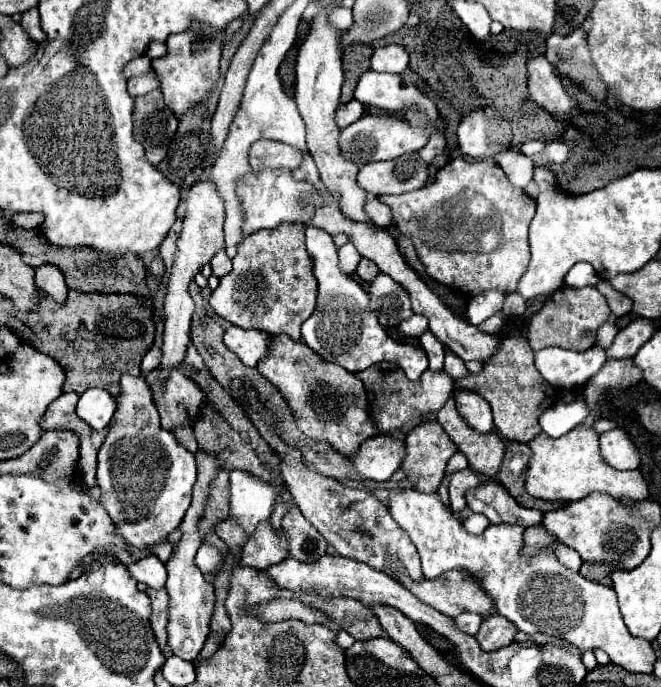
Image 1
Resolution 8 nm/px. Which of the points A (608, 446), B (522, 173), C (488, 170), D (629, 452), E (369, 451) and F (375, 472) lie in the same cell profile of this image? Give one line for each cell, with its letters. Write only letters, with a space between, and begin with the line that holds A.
A D
B
C
E F

